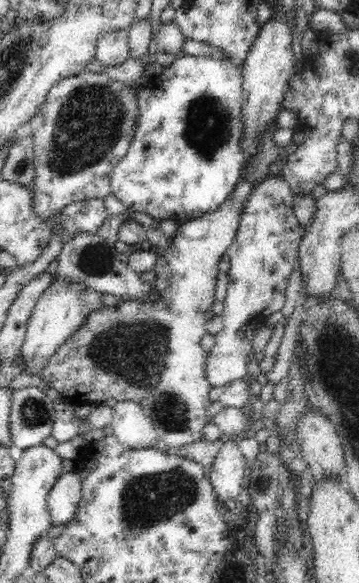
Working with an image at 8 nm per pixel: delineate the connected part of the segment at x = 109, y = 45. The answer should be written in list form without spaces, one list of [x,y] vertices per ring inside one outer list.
[[[119,30],[100,37],[96,47],[96,61],[104,67],[122,65],[130,58],[128,31]]]

